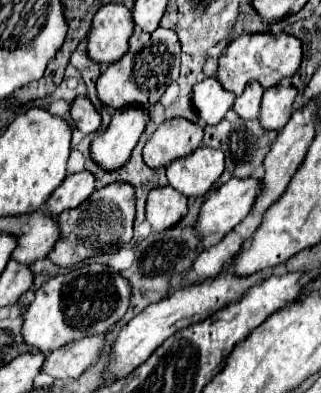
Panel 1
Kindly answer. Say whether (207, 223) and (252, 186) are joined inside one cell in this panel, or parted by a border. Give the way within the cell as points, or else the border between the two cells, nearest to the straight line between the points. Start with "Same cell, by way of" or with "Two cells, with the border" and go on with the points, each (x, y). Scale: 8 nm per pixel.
Same cell, by way of (216, 217), (233, 199), (244, 187)

